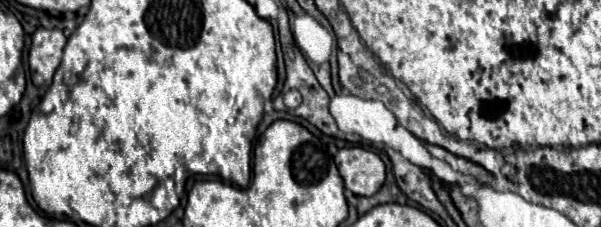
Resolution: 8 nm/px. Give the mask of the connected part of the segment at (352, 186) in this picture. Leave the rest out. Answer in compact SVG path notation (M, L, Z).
M344 147L336 153L334 161L344 179L344 187L358 197L374 195L386 179L386 167L382 159L368 149Z

